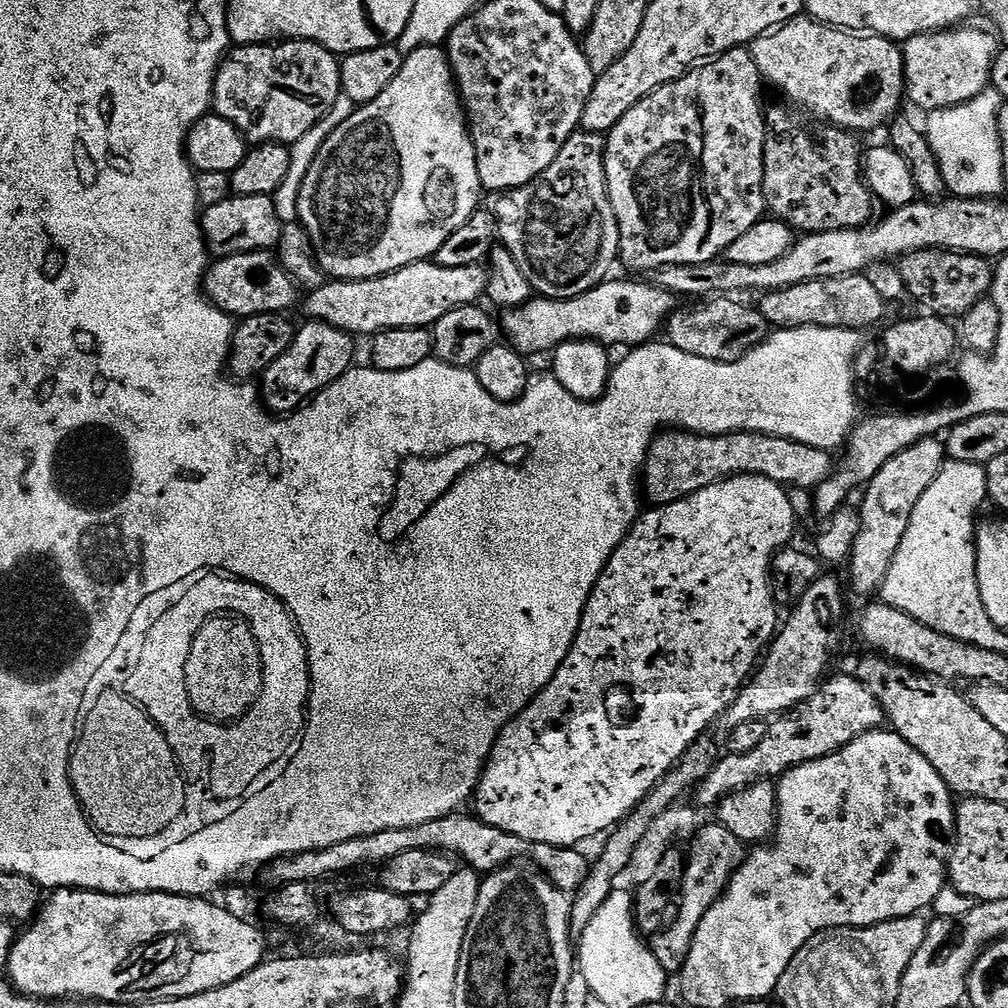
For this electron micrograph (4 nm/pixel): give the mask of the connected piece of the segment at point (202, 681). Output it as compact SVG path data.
M232 614L209 619L195 636L186 676L192 706L205 719L232 722L247 713L260 696L264 684L261 650L248 621Z

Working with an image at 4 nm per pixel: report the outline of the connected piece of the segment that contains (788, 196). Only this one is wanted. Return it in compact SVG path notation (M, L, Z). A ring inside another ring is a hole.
M776 108L770 112L770 138L764 141L764 199L771 215L775 219L783 220L800 234L811 234L814 232L829 232L830 230L842 230L843 228L863 228L873 219L872 204L874 205L874 195L872 189L868 187L865 177L862 175L862 152L860 156L860 144L855 135L847 128L837 128L834 124L829 124L820 118L808 118L803 120L799 116L799 111L788 108Z

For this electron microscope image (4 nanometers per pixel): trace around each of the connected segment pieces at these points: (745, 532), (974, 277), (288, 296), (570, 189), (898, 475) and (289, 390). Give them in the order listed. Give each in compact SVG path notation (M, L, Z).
M729 476L727 480L719 480L717 484L706 486L672 504L649 507L649 512L647 509L637 519L598 578L584 607L578 634L562 666L558 666L551 682L500 731L492 753L488 755L474 796L475 803L484 807L482 819L485 824L506 830L528 841L529 845L549 844L563 848L583 845L583 840L617 827L635 810L638 802L648 796L652 787L680 762L684 751L695 740L701 739L707 728L709 731L715 725L716 720L736 701L736 695L753 675L762 653L778 631L776 600L772 597L771 588L774 579L772 560L779 549L793 543L792 535L796 532L796 512L787 494L781 485L765 476Z
M928 248L925 252L910 252L906 256L899 257L900 276L904 284L920 300L932 300L937 313L945 317L962 318L980 300L985 299L991 293L994 281L994 264L987 256L974 256L970 252L950 252L943 248Z
M268 250L219 257L208 269L206 291L213 304L234 318L271 312L287 313L292 310L288 308L294 307L295 304L297 307L298 304L296 281L281 266L279 259Z
M577 130L562 146L558 158L541 176L536 176L521 188L509 188L499 193L490 204L496 216L496 226L503 247L523 266L524 274L533 289L549 300L569 300L586 294L609 279L612 263L620 255L620 227L608 193L608 179L604 169L606 140L599 132Z
M943 439L919 440L914 442L914 446L894 454L894 458L890 458L890 462L886 462L886 466L882 466L882 470L878 470L878 474L868 481L863 489L864 501L858 507L860 530L852 544L850 557L852 588L858 595L877 595L894 562L894 554L898 554L898 546L902 546L902 538L906 538L906 526L910 526L918 498L930 490L945 463L946 444Z
M308 322L297 331L294 342L278 362L262 374L262 399L264 407L273 414L291 414L309 403L317 394L342 378L354 366L357 341L333 324Z

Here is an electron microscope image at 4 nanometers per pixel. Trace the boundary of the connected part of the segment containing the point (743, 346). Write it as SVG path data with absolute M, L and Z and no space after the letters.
M708 298L697 308L677 310L668 317L666 321L667 343L672 344L678 350L686 350L686 354L698 354L698 358L710 358L716 362L730 362L735 364L737 360L744 357L750 350L754 350L764 343L770 335L770 325L760 312L759 307L748 304L739 304L736 298Z

